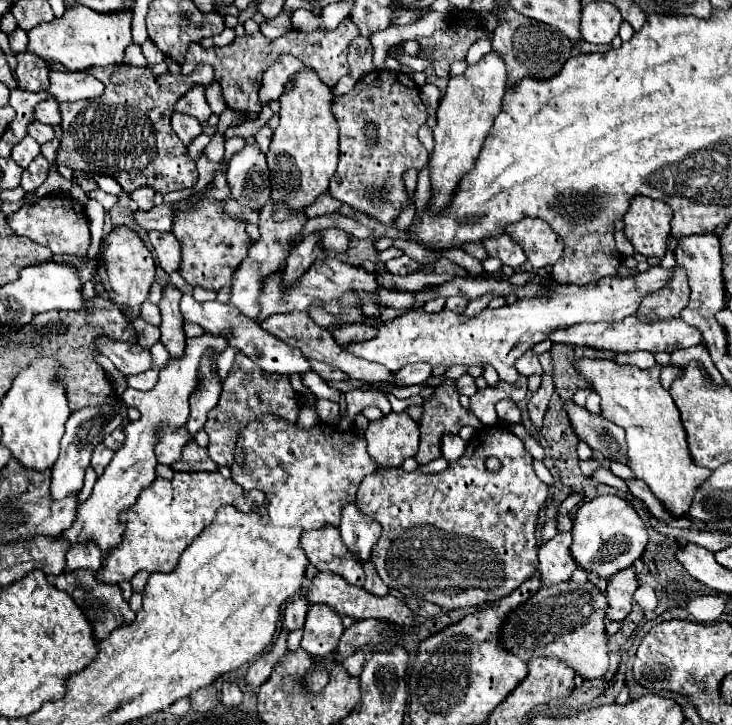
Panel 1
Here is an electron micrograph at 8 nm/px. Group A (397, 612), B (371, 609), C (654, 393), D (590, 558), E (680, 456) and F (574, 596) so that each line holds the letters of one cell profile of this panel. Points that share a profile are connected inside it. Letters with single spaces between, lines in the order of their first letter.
A B
C E
D
F

